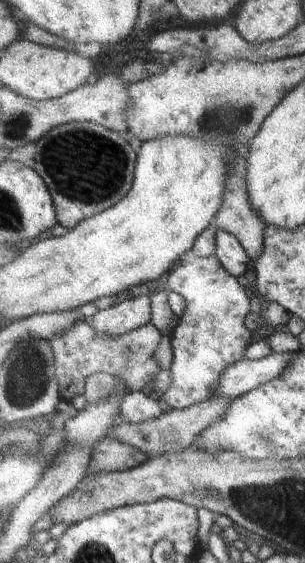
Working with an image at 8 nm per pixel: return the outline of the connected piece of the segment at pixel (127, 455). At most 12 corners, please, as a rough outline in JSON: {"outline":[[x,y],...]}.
{"outline":[[107,435],[92,449],[88,475],[130,470],[144,451]]}

